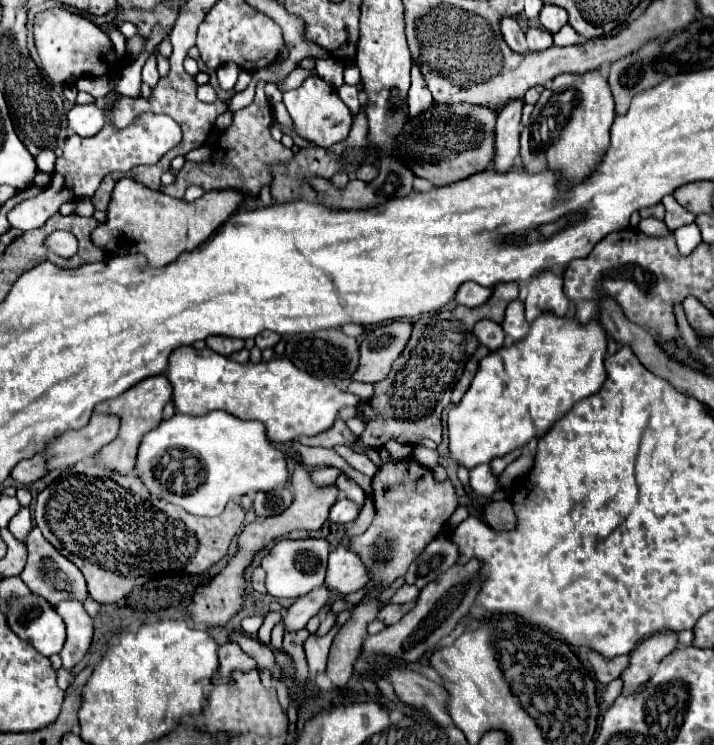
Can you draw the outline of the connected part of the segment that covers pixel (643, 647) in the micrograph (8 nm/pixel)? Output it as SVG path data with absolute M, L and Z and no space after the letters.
M665 631L653 637L647 637L639 643L639 647L631 653L631 663L627 671L623 671L623 693L635 693L639 685L643 685L651 675L655 675L657 665L665 655L669 655L677 647L677 633Z

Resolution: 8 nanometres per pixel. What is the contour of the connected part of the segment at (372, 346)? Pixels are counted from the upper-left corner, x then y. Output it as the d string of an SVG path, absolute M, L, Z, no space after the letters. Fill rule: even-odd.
M393 321L369 331L361 343L359 371L351 375L351 381L377 383L385 379L387 371L391 371L391 363L401 355L403 347L407 345L409 335L409 321Z

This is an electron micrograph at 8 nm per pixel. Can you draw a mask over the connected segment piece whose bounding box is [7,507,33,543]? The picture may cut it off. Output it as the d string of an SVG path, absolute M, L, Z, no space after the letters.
M23 507L23 509L21 509L21 511L11 519L11 523L9 523L9 527L7 527L7 529L13 533L13 537L15 537L17 541L25 543L25 539L27 539L27 535L29 535L29 531L33 529L29 509L27 509L27 507Z

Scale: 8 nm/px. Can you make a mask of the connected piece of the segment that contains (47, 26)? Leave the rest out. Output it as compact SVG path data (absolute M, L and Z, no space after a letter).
M53 7L53 9L41 11L35 15L33 33L35 33L37 51L41 57L41 67L53 83L61 83L61 85L73 83L75 75L77 77L81 77L81 75L91 75L91 77L109 75L111 55L113 55L111 39L97 25L93 25L89 19L85 19L77 13L71 13L67 9Z

